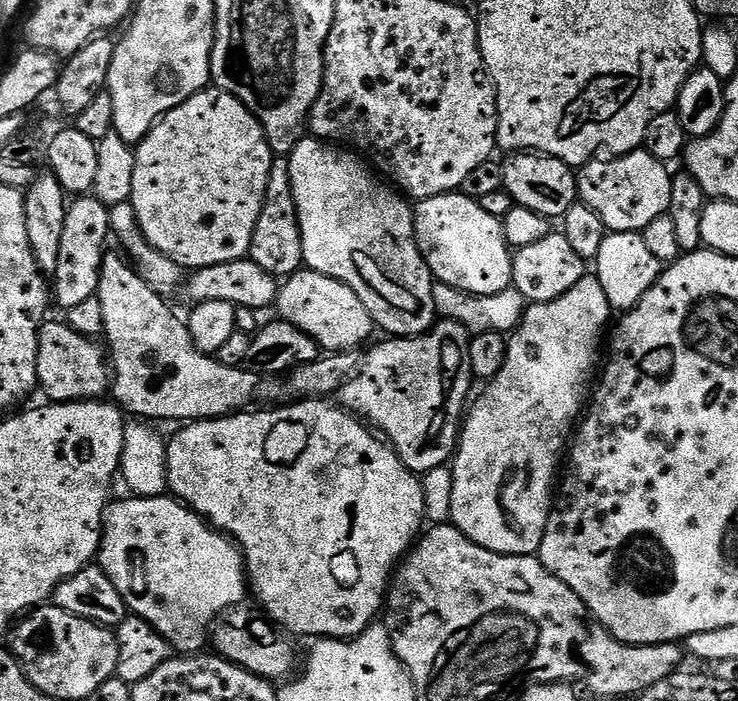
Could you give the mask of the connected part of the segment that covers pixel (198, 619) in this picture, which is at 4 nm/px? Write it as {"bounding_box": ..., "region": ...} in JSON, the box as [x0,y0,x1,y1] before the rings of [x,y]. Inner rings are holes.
{"bounding_box":[98,494,249,654],"region":[[[171,494],[127,499],[113,499],[104,512],[104,531],[100,534],[98,553],[100,569],[114,582],[118,594],[122,594],[129,613],[150,622],[150,626],[166,638],[169,649],[180,654],[203,653],[210,640],[210,629],[223,617],[220,615],[238,607],[244,595],[249,595],[243,555],[229,537]],[[136,556],[144,567],[148,588],[136,588]]]}

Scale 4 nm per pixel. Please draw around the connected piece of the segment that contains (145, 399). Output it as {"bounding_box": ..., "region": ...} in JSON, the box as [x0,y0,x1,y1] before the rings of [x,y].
{"bounding_box":[96,255,282,422],"region":[[[105,255],[100,267],[96,297],[102,302],[103,339],[108,340],[106,352],[110,357],[110,396],[129,417],[143,418],[148,422],[219,420],[221,416],[231,416],[247,409],[251,400],[272,396],[279,388],[281,391],[282,384],[279,379],[265,378],[243,367],[226,366],[209,353],[200,352],[198,346],[194,346],[194,338],[187,323],[172,313],[169,301],[159,296],[140,277],[135,267],[123,255],[120,256]]]}

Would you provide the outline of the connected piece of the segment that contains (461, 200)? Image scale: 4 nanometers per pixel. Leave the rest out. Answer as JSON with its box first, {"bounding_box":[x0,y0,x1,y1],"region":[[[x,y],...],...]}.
{"bounding_box":[414,191,513,296],"region":[[[463,191],[447,192],[434,198],[419,201],[414,208],[416,225],[416,245],[439,283],[469,292],[471,296],[489,296],[513,287],[512,258],[513,249],[509,248],[504,237],[504,226],[499,216],[486,214],[479,202],[465,196]]]}

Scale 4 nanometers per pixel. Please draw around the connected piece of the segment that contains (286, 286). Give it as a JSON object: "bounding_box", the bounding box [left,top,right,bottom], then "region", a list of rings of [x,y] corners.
{"bounding_box":[274,270,374,354],"region":[[[311,270],[295,272],[279,285],[274,308],[280,311],[277,312],[279,319],[308,334],[328,354],[359,349],[359,344],[367,345],[374,333],[372,316],[366,306],[362,306],[362,298],[358,298],[350,286]]]}

